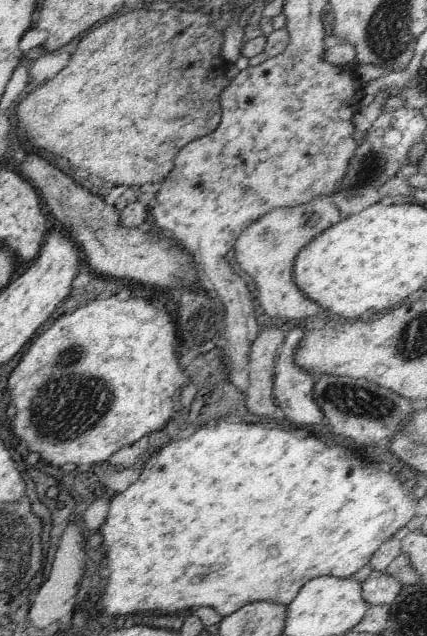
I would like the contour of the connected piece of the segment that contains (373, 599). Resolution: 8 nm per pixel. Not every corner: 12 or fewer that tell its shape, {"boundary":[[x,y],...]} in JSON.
{"boundary":[[385,571],[361,582],[371,606],[390,606],[403,589]]}

